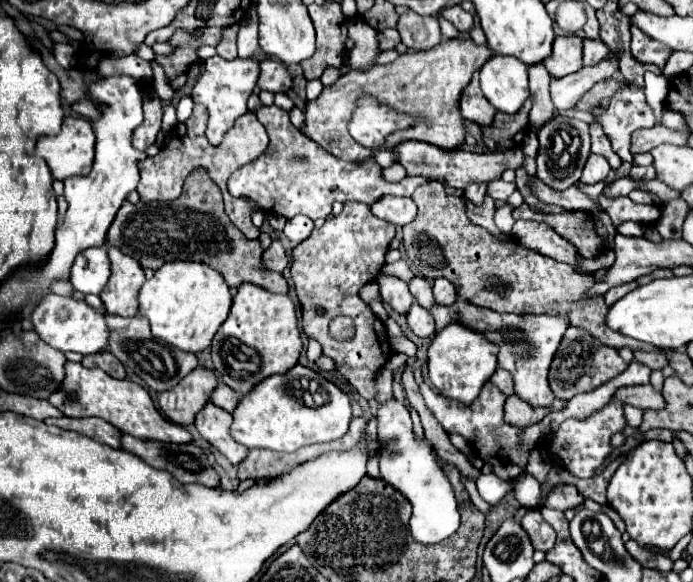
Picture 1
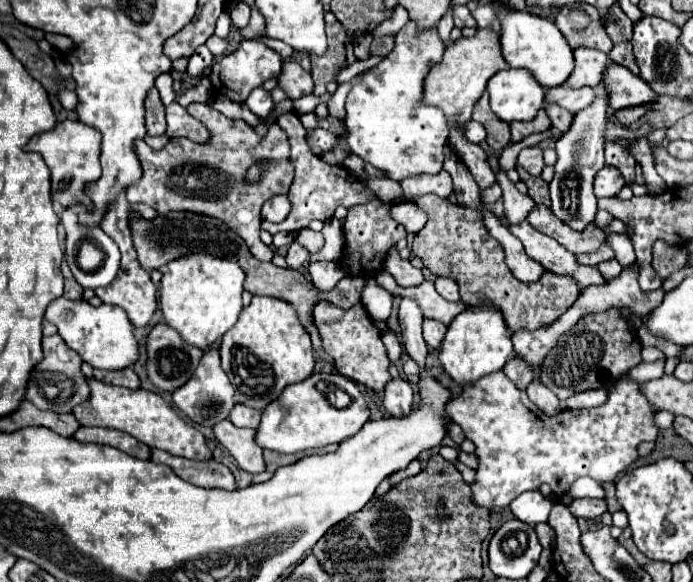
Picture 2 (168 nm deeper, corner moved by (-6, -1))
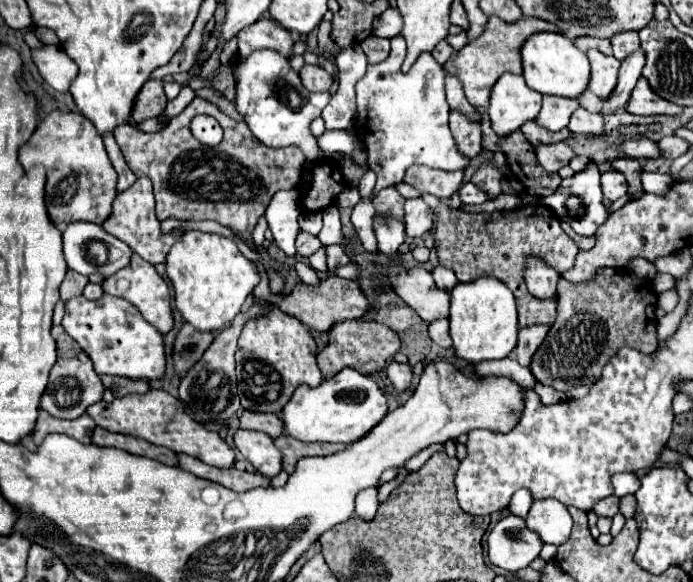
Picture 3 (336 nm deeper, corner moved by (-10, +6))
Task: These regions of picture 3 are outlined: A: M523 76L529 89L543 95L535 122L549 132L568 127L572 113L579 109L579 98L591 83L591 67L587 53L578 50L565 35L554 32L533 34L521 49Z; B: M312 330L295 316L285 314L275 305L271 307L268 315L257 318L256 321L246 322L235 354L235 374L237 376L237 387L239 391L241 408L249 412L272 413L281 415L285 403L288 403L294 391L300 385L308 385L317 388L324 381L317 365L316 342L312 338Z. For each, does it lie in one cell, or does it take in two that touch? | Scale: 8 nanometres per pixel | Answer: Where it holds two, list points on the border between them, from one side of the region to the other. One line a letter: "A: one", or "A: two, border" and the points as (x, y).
A: two, border (543, 95), (550, 94), (576, 99)
B: one

